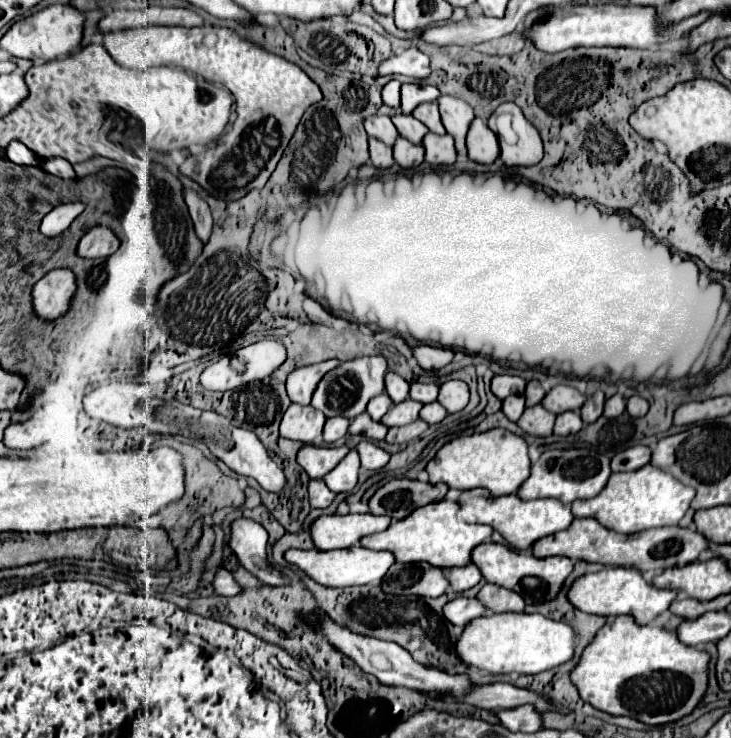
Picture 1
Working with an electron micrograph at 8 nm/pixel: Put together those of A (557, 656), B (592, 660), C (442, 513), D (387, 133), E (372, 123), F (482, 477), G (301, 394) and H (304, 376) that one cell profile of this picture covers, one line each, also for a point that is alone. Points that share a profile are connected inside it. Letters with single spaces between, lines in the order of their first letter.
A
B
C
D E
F
G H

